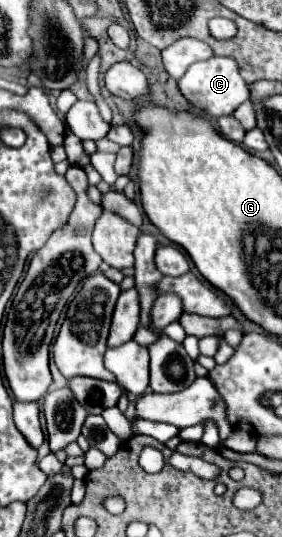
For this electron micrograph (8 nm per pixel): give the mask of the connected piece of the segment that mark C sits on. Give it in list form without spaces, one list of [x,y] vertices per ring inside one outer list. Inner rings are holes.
[[[212,56],[204,62],[192,64],[180,80],[180,90],[190,100],[190,104],[194,104],[200,112],[204,112],[210,118],[232,114],[242,102],[250,98],[248,84],[240,76],[238,64],[234,62],[234,58],[222,58],[222,56]]]

